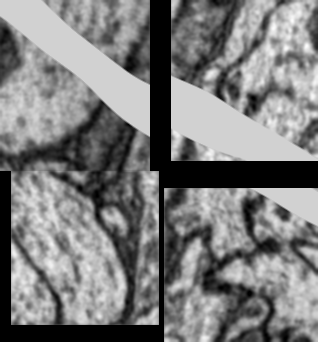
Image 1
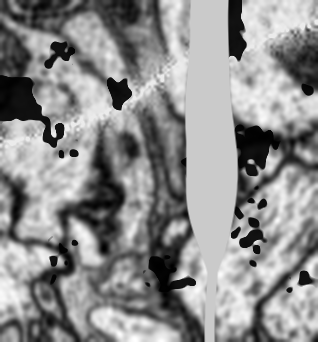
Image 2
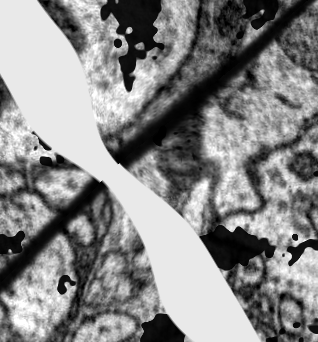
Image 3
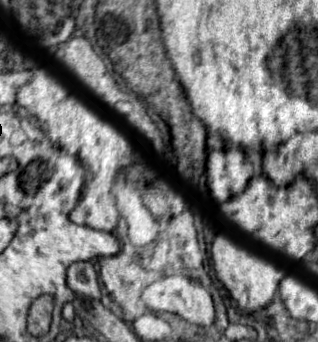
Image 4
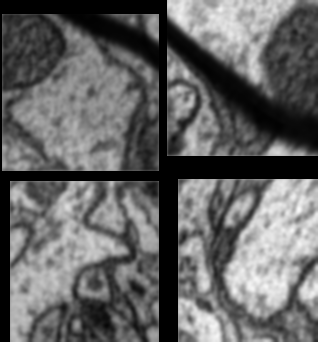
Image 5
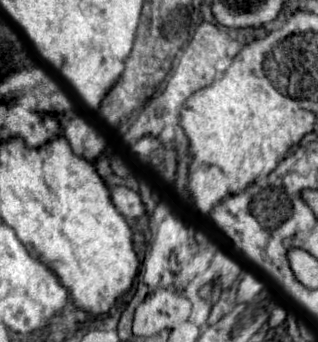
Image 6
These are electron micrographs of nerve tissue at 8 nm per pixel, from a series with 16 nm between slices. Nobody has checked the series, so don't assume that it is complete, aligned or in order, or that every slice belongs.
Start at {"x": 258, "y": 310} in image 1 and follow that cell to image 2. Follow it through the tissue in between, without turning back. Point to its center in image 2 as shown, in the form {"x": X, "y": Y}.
{"x": 47, "y": 299}

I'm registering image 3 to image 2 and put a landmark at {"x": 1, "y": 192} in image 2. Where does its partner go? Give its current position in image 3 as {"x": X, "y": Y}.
{"x": 280, "y": 161}

